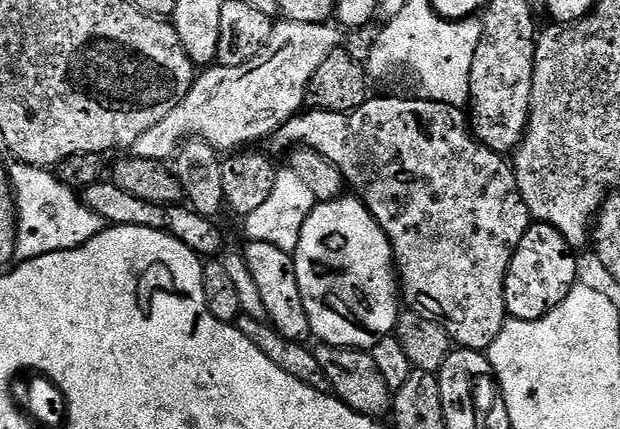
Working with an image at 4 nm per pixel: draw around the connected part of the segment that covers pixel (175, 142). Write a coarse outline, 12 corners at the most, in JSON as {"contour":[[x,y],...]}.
{"contour":[[276,21],[265,48],[204,69],[137,136],[167,162],[191,139],[259,144],[304,109],[338,25]]}

